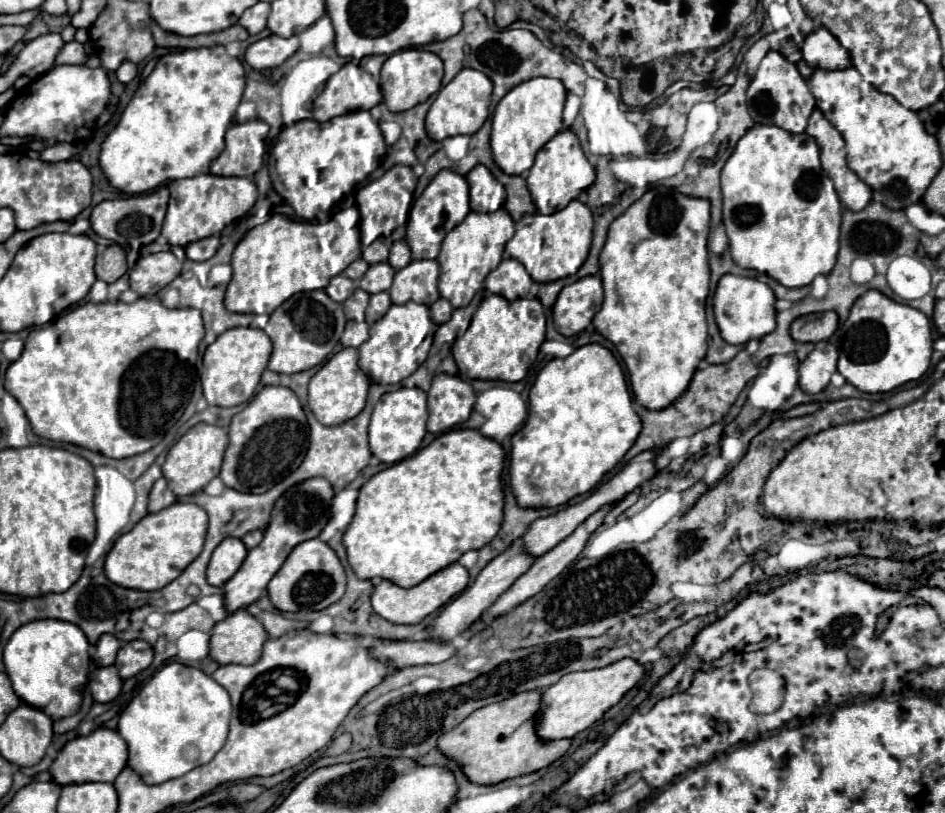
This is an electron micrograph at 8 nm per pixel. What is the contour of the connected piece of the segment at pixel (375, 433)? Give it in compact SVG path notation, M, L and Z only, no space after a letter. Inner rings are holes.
M399 388L387 392L373 408L371 426L369 426L369 446L373 456L385 464L395 464L407 456L413 456L425 436L427 422L427 394L421 388Z

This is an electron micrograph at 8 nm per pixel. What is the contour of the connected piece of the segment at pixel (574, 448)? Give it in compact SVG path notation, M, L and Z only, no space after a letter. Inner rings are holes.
M587 344L587 346L581 346L577 348L573 354L569 354L567 358L553 358L551 362L545 364L545 368L539 372L535 384L531 386L529 390L529 416L527 416L527 422L525 426L513 434L511 438L511 454L509 454L509 486L511 486L511 492L515 494L517 498L517 506L521 508L555 508L555 506L561 506L565 504L567 500L579 496L579 494L587 494L591 492L607 472L611 472L625 456L625 452L633 446L633 442L637 440L641 432L641 420L639 416L635 414L633 410L633 402L631 402L631 394L629 394L629 388L627 388L627 382L625 382L625 376L615 360L615 356L603 348L601 344Z

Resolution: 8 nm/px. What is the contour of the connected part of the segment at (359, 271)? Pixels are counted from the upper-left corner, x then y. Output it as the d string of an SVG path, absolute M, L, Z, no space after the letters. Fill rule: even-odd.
M359 258L353 264L349 264L349 268L345 270L345 276L349 276L351 280L361 280L361 276L367 272L367 268L369 268L369 264L363 258Z

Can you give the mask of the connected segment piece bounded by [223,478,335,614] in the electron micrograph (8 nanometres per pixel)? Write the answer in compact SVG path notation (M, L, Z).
M311 478L305 480L297 486L293 486L291 490L287 490L275 504L273 512L271 512L271 524L265 530L265 538L259 546L255 546L253 550L249 550L245 562L241 564L241 568L233 574L233 578L229 578L223 584L223 598L225 598L225 610L229 614L233 614L239 608L245 608L249 604L253 604L255 600L259 600L261 596L267 594L267 582L277 574L277 570L281 568L281 564L285 562L287 554L301 542L317 538L319 532L323 530L323 526L329 520L329 504L333 498L333 488L327 480L323 478Z

